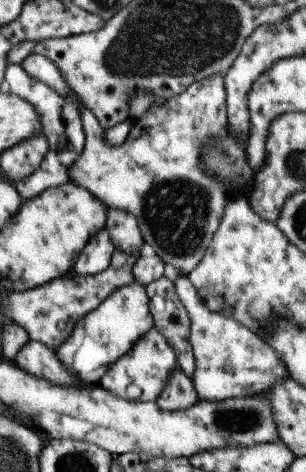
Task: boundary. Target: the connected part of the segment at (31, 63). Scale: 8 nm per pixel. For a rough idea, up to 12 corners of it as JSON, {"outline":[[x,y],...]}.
{"outline":[[42,54],[21,62],[30,78],[70,94],[60,68]]}

